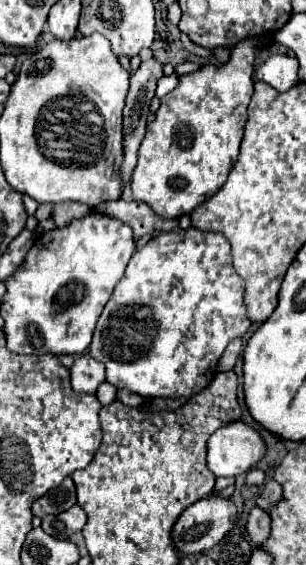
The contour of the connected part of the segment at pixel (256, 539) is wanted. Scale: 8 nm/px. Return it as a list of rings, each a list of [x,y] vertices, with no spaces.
[[[255,506],[249,512],[247,534],[249,534],[249,538],[251,538],[251,542],[255,546],[261,546],[269,538],[269,534],[271,534],[271,516],[267,512],[263,512],[259,506]]]

